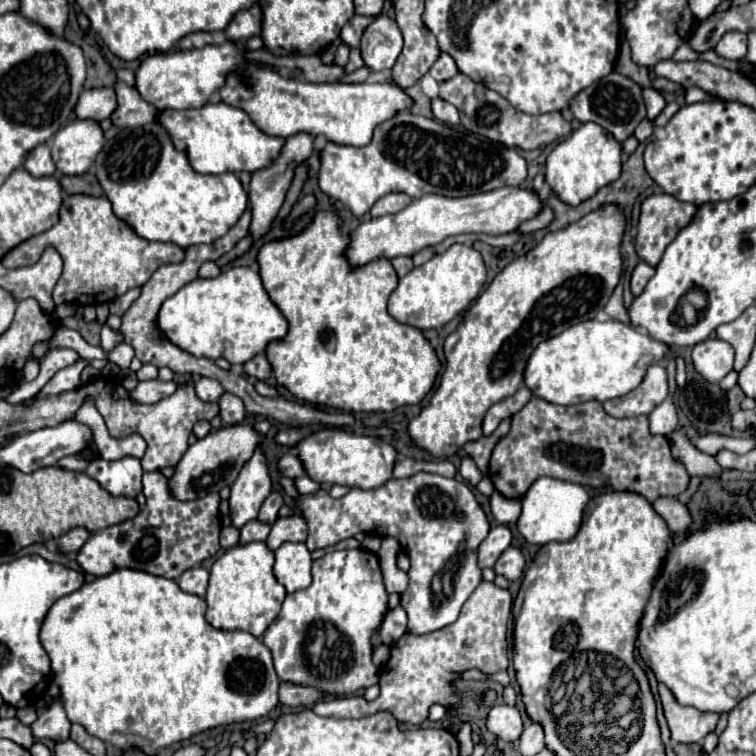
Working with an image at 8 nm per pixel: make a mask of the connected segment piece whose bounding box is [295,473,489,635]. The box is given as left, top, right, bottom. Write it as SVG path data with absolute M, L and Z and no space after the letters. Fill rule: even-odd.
M417 473L407 479L391 479L387 485L371 491L363 489L351 489L345 497L333 499L325 489L319 489L311 495L297 495L295 507L303 513L307 525L309 525L309 537L307 537L307 549L315 551L321 547L335 545L343 539L349 539L357 533L367 535L391 535L395 537L405 555L411 561L409 569L409 587L401 595L401 605L405 607L409 615L409 631L415 635L437 631L445 625L451 625L463 607L463 603L471 597L471 593L481 583L481 567L477 563L477 547L489 533L489 521L477 503L471 489L457 479L447 479L435 473Z

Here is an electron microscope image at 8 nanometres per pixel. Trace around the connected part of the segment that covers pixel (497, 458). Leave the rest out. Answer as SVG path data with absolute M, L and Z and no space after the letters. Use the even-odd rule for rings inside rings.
M533 397L519 413L513 415L511 431L495 445L489 461L489 477L501 495L511 499L521 499L527 493L527 489L533 485L533 481L537 481L543 475L579 485L589 485L593 489L599 489L605 483L611 485L613 491L639 493L649 503L653 503L659 497L677 497L689 485L689 473L681 461L673 459L669 439L665 435L653 435L649 431L647 417L615 419L603 411L599 401L587 401L587 403L563 407L549 403L541 397Z

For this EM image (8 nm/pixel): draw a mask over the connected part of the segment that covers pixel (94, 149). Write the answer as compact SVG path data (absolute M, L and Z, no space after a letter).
M73 119L53 137L51 155L61 175L83 175L103 149L103 129L93 119Z

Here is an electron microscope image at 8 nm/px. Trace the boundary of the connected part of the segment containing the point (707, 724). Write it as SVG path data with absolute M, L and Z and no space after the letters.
M659 683L659 695L663 703L663 711L671 729L671 739L677 743L699 743L707 733L715 731L717 713L699 711L695 707L687 707L677 703L667 685Z

